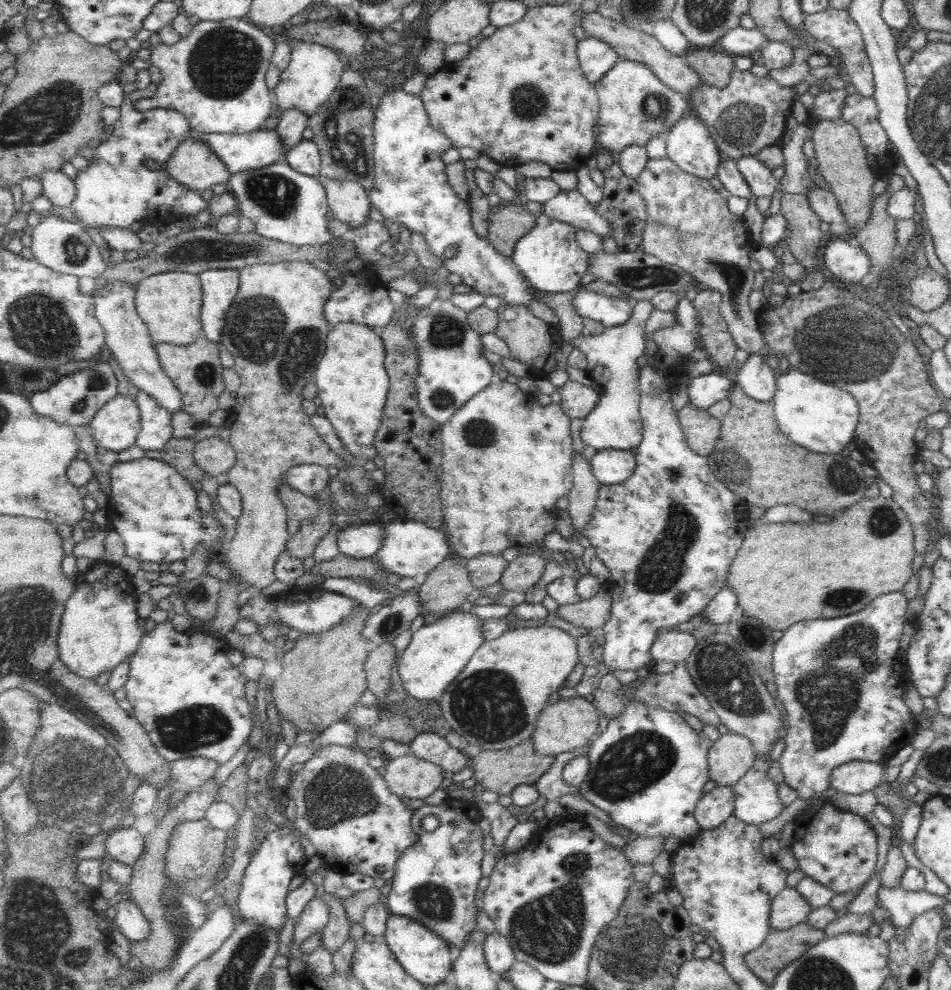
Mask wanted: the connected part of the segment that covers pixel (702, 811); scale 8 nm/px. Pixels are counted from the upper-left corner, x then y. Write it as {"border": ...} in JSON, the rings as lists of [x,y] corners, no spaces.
{"border":[[[731,785],[708,787],[696,808],[696,819],[701,829],[717,827],[729,818],[735,808]]]}

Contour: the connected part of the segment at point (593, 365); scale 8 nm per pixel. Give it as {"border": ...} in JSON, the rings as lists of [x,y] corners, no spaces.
{"border":[[[638,300],[635,305],[632,318],[627,323],[620,327],[606,327],[606,329],[598,335],[579,335],[575,339],[574,347],[581,349],[588,358],[588,366],[585,370],[591,380],[595,381],[601,388],[604,389],[604,394],[596,410],[584,419],[583,428],[581,428],[580,437],[582,441],[593,447],[595,450],[600,451],[603,449],[618,449],[630,451],[631,449],[638,448],[644,439],[644,431],[642,424],[642,417],[640,416],[640,393],[638,389],[637,379],[639,379],[639,364],[637,360],[643,356],[645,352],[646,341],[646,326],[647,321],[655,306],[650,300]]]}

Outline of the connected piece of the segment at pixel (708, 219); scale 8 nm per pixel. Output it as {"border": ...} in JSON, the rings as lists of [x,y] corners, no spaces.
{"border":[[[669,157],[650,159],[639,176],[639,183],[649,214],[639,249],[685,269],[702,287],[721,292],[721,316],[724,316],[737,348],[748,354],[765,354],[764,336],[757,330],[757,314],[747,308],[755,272],[747,266],[743,218],[727,212],[726,199],[721,198],[707,180],[685,171]]]}

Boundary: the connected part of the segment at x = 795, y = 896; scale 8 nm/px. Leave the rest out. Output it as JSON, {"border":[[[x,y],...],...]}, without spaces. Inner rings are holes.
{"border":[[[786,886],[770,902],[770,928],[785,930],[793,927],[794,924],[804,922],[811,910],[812,907],[796,887]]]}

